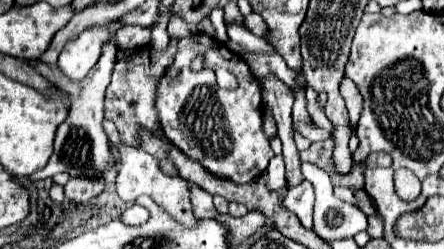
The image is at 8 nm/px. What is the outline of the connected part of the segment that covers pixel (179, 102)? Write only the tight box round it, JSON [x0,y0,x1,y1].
[156,33,274,185]

